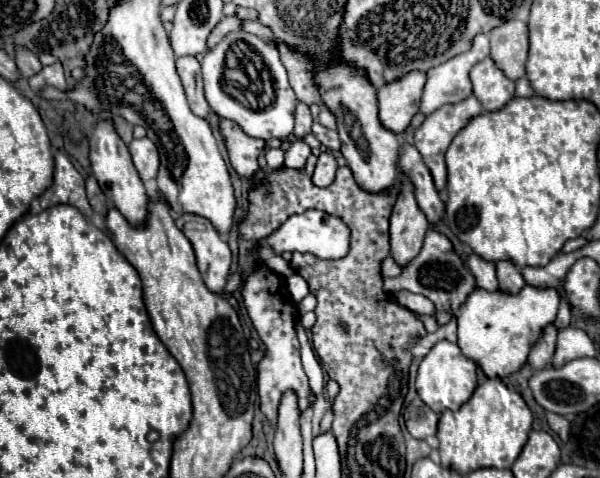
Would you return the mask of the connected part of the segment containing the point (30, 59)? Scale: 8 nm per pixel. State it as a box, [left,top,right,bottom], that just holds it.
[16,48,42,78]

